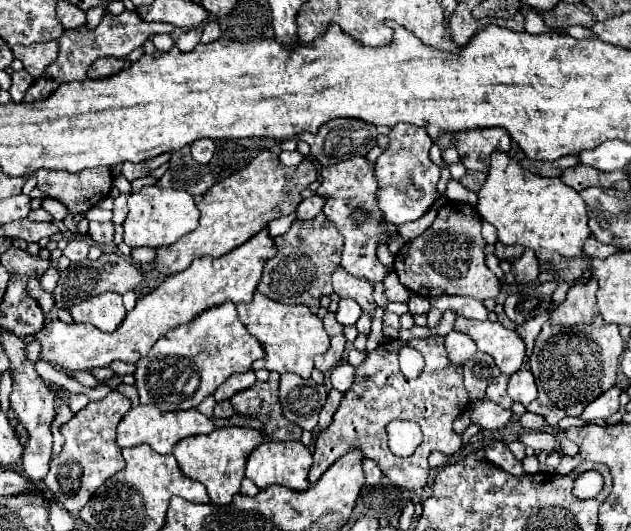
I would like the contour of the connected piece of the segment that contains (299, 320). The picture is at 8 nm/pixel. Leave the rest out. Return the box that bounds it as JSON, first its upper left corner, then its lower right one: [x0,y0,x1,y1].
[238,292,330,378]

